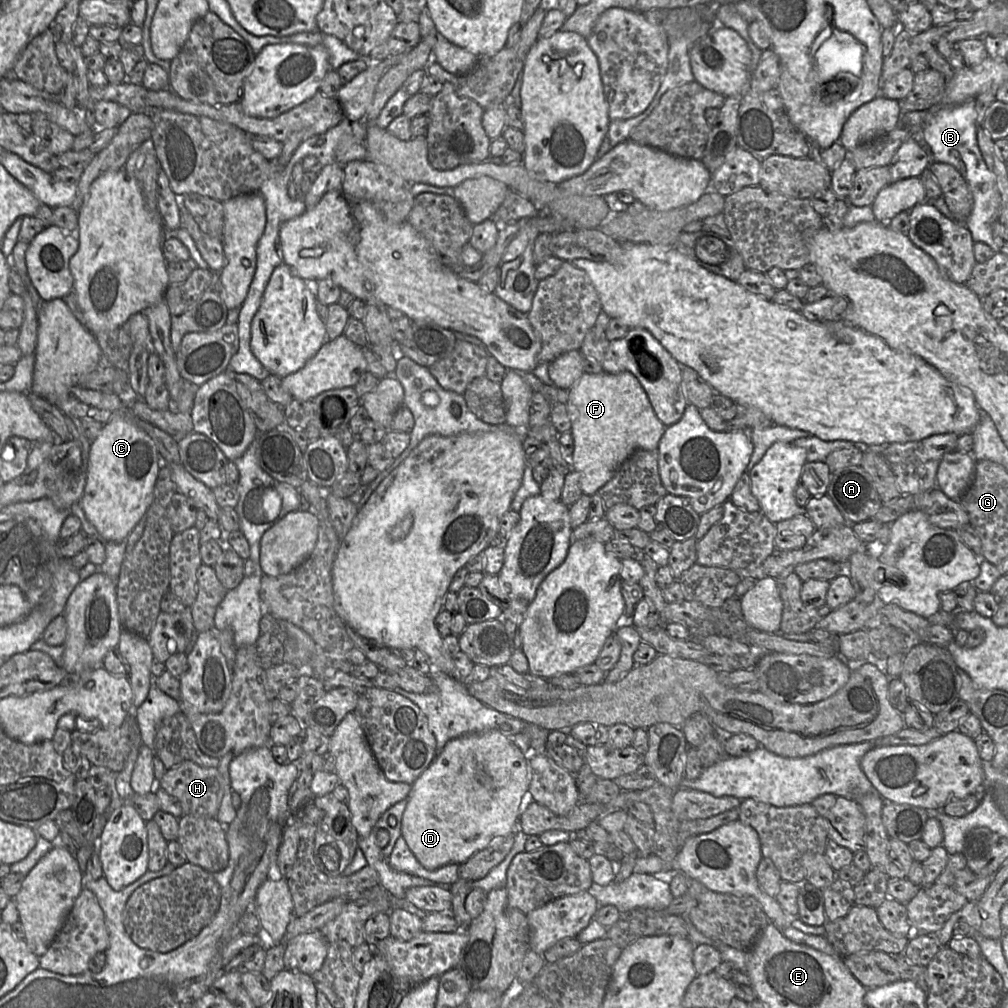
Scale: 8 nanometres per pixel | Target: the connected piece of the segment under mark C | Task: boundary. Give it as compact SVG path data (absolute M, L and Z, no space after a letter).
M113 415L91 442L87 481L80 505L88 520L106 540L122 542L148 510L161 459L154 440L130 419Z

